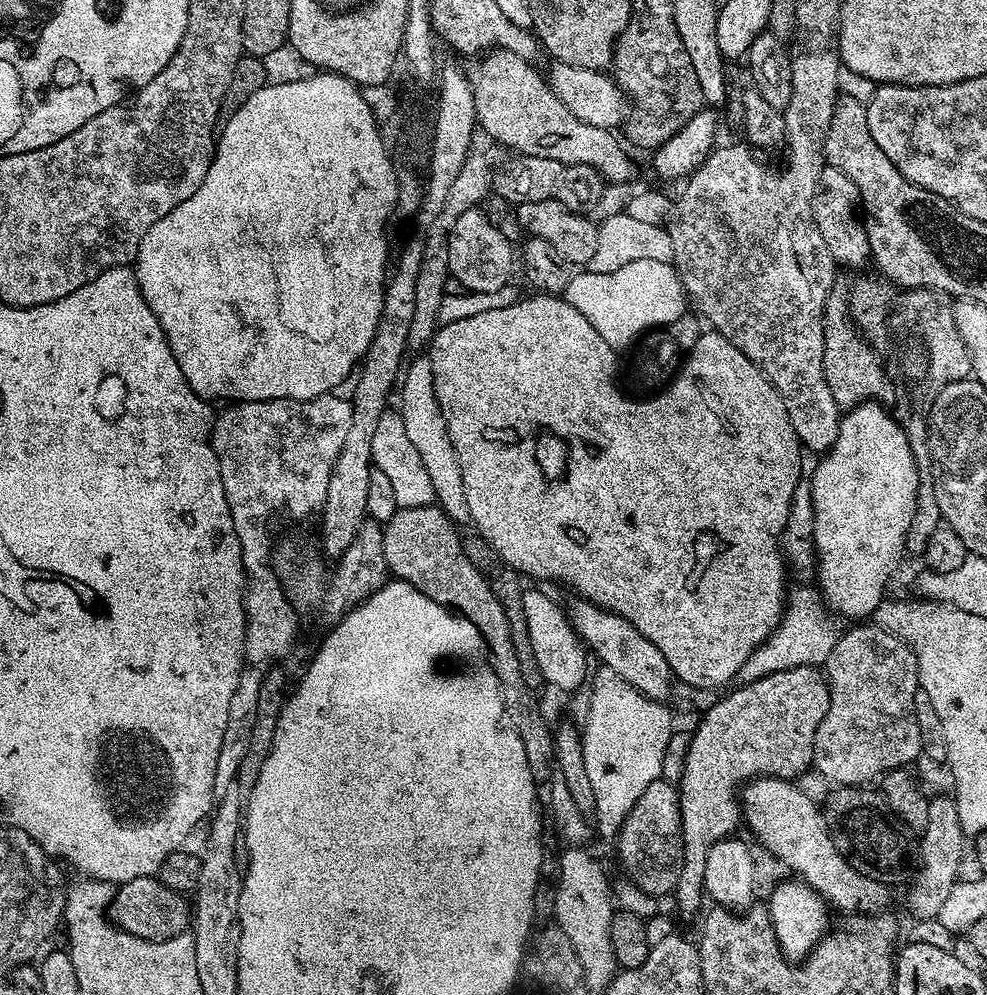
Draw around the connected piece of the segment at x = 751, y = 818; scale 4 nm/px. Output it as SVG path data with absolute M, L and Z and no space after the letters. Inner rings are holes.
M761 776L757 779L748 781L742 789L742 795L739 797L742 809L742 820L750 831L756 835L756 840L773 856L776 860L781 860L789 868L793 877L799 878L805 884L809 884L816 891L825 904L833 909L841 908L844 914L880 914L885 911L884 908L891 902L892 896L889 885L878 882L874 878L866 878L850 862L838 854L834 842L828 833L828 827L824 821L824 813L819 803L815 804L802 789L799 783L789 780L777 780L775 776Z

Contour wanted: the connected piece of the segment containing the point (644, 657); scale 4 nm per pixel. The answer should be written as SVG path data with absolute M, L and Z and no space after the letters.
M576 598L573 601L572 608L567 609L568 619L576 629L577 636L590 649L591 655L595 659L597 656L603 667L614 670L618 678L630 682L630 686L634 686L634 690L638 690L646 698L667 701L667 696L672 692L674 677L666 658L662 658L662 650L658 650L658 646L654 646L650 638L638 634L638 630L634 630L634 626L626 622L626 618L607 612L606 609L591 604L589 600Z

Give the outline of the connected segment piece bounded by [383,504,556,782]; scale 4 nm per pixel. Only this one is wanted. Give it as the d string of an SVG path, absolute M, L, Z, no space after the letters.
M428 504L398 508L383 525L383 530L384 557L389 573L395 579L414 585L434 602L444 608L451 608L457 616L465 616L474 622L474 626L478 626L478 634L482 634L494 674L500 680L504 715L518 738L522 738L522 746L526 746L526 762L530 762L533 776L537 781L544 782L548 776L548 767L552 768L554 764L556 748L553 729L544 721L536 705L537 697L527 688L522 676L522 666L513 640L514 626L508 621L509 613L504 612L502 602L494 598L494 590L490 590L488 579L462 552L462 536L457 525L439 506Z

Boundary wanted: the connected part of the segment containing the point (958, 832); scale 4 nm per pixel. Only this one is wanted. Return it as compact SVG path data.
M934 796L927 806L929 819L918 840L918 867L911 881L912 889L908 892L908 908L915 919L937 919L942 902L949 897L957 880L961 879L960 862L964 856L966 837L958 821L956 801L953 797Z

